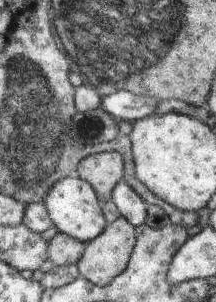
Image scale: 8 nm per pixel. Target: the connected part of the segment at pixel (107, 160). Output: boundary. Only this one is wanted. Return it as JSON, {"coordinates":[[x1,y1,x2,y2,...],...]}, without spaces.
{"coordinates":[[118,151,90,155,80,162,78,175,94,185,105,204,112,200,114,188,126,178,125,156]]}

